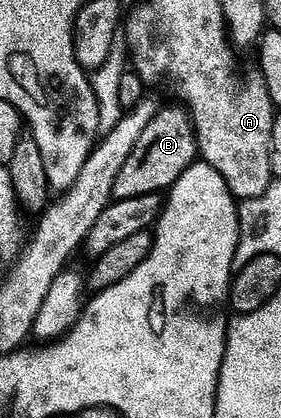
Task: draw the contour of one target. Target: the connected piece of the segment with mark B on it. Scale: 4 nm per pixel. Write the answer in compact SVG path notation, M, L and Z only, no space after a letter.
M161 107L145 133L138 139L129 158L123 163L113 188L113 197L118 200L154 196L167 193L178 182L191 164L197 163L200 145L196 143L196 129L192 127L192 117L183 107Z

